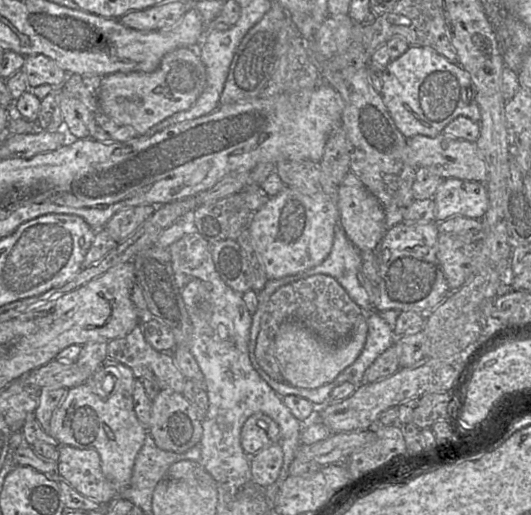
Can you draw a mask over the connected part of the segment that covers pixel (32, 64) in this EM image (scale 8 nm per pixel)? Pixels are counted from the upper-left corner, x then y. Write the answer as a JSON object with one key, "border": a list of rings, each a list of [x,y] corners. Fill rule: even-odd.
{"border":[[[44,55],[24,57],[25,61],[21,71],[26,74],[29,88],[40,85],[51,85],[54,88],[59,88],[68,76],[68,73],[49,57]]]}

